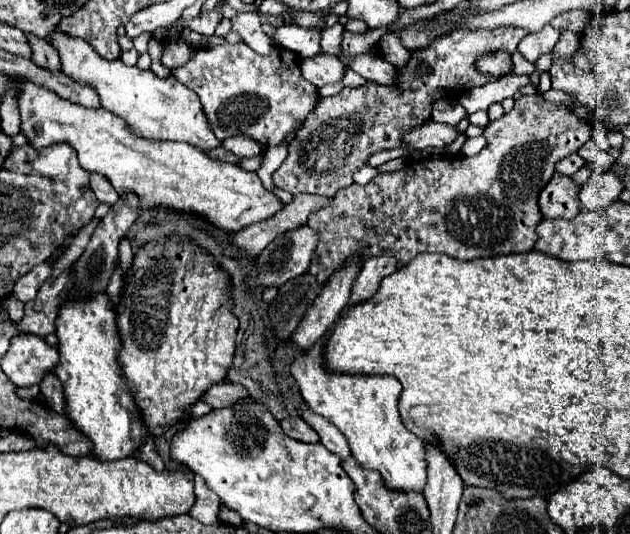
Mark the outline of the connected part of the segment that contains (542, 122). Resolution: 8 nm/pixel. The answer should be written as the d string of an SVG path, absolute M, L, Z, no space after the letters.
M541 93L523 95L515 101L509 113L485 127L487 145L485 149L481 149L481 153L473 157L451 155L447 159L423 157L411 161L401 171L379 173L367 185L353 183L341 189L331 197L329 205L315 209L307 219L307 225L319 235L309 273L317 279L319 285L325 285L327 279L353 255L363 255L365 259L369 259L381 255L381 251L393 255L399 265L407 265L411 259L425 251L439 251L461 261L527 253L537 241L535 227L541 221L537 199L553 177L555 163L561 157L567 157L569 153L581 149L589 141L589 137L591 127L583 121L579 123L579 117L567 105L549 103L541 97Z

